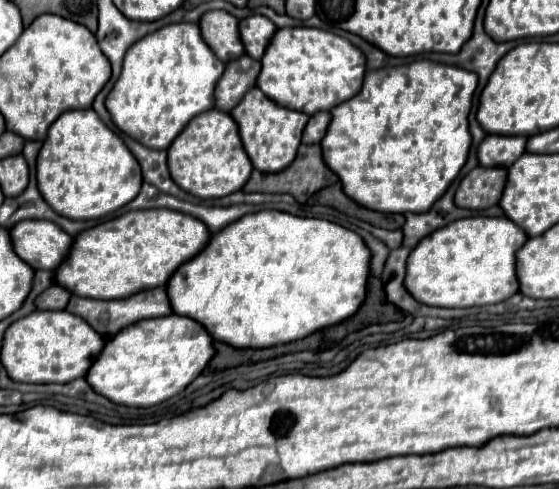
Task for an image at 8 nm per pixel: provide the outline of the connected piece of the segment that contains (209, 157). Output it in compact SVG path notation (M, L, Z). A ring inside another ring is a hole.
M210 109L196 115L170 145L168 171L180 189L200 199L218 199L240 191L250 179L252 163L240 143L238 125L230 113Z

